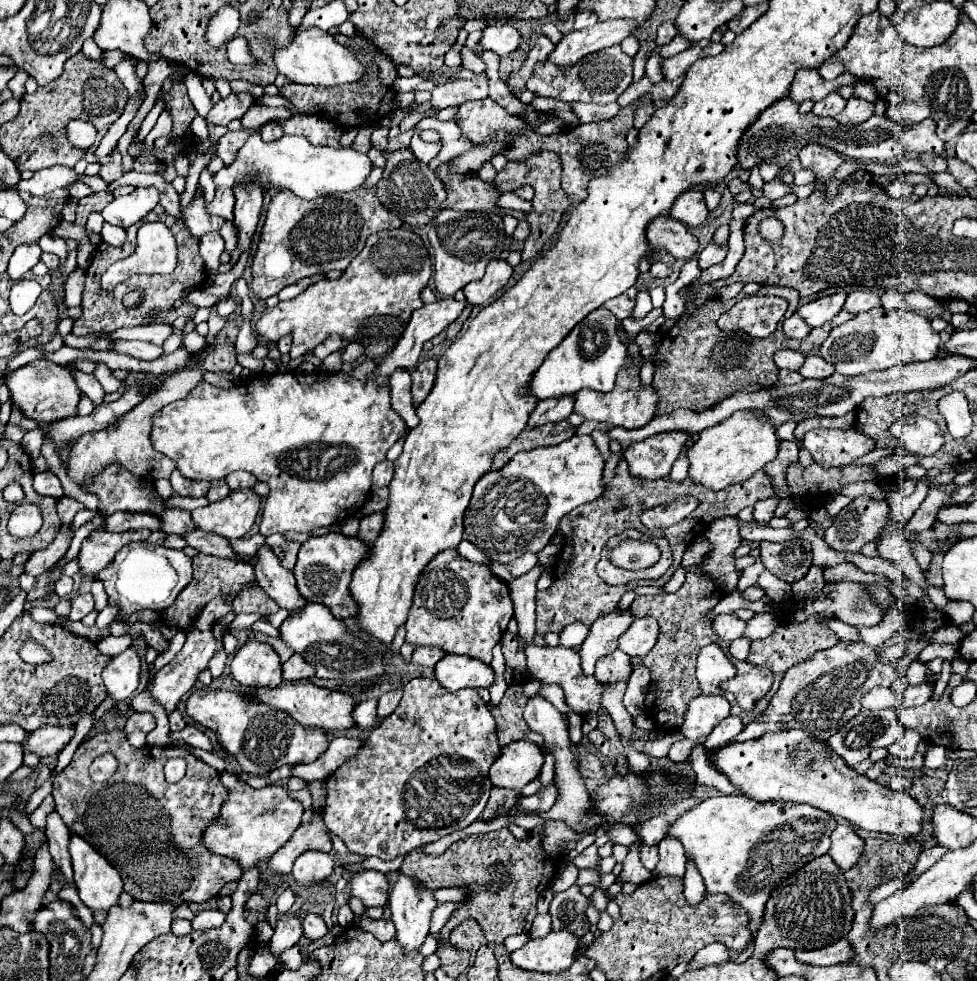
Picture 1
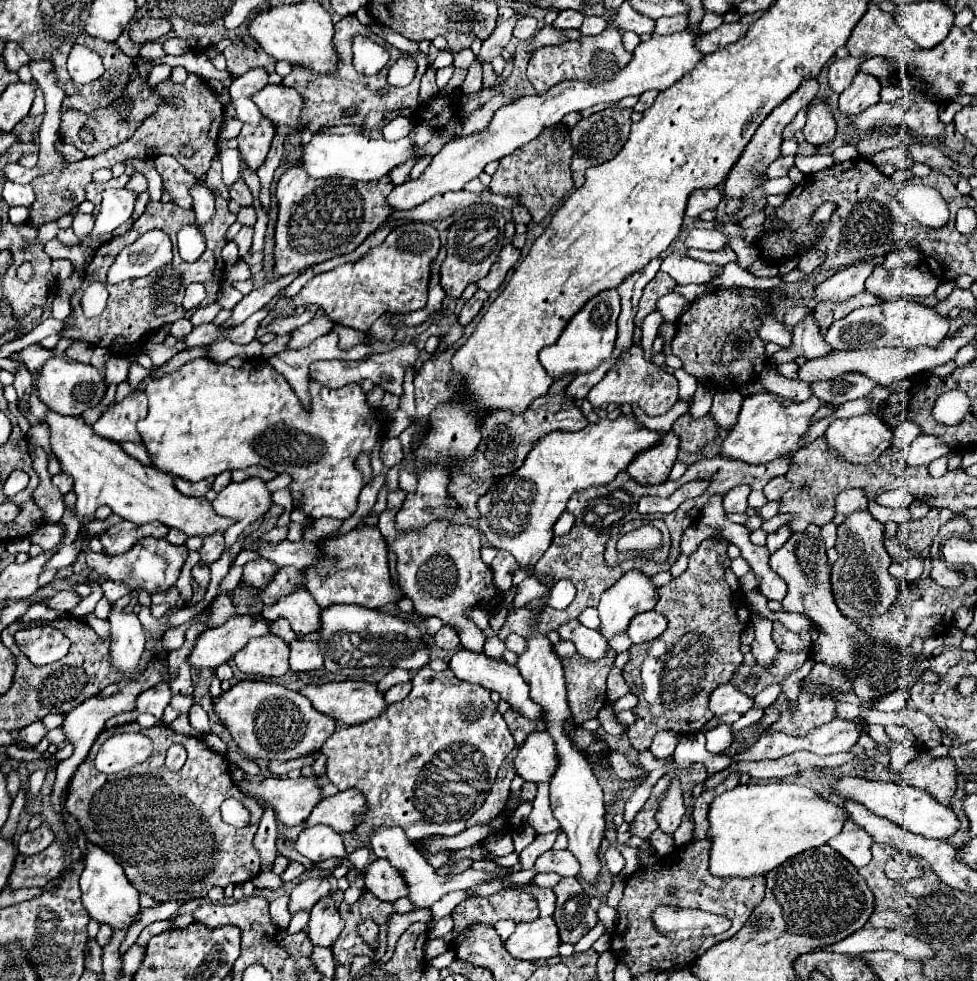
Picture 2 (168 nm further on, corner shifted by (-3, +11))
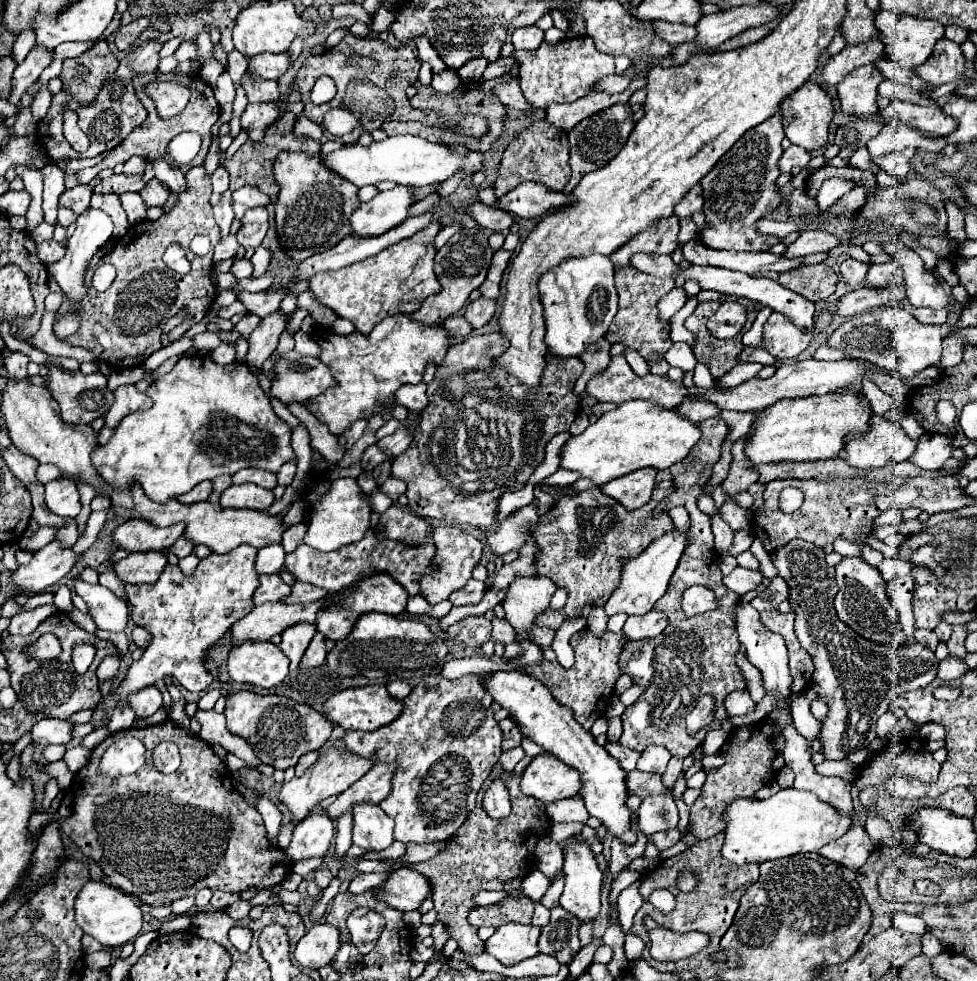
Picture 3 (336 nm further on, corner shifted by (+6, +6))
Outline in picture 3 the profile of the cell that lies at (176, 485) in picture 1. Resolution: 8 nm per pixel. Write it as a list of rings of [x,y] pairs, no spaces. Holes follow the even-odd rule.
[[[204,481],[202,485],[196,485],[190,493],[184,493],[182,497],[178,497],[180,503],[200,503],[200,501],[206,501],[208,497],[212,495],[212,481]]]

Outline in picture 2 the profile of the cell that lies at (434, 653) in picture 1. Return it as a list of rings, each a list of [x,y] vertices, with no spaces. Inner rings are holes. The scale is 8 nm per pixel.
[[[443,626],[435,636],[433,636],[433,642],[435,646],[439,646],[441,650],[455,650],[459,646],[457,642],[457,632],[453,628],[447,628]]]

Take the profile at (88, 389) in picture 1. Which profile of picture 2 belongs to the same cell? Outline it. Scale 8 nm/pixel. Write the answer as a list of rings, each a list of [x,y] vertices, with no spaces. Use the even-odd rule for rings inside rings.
[[[111,356],[111,368],[105,370],[107,386],[123,382],[127,378],[127,370],[129,370],[129,360],[125,356]]]

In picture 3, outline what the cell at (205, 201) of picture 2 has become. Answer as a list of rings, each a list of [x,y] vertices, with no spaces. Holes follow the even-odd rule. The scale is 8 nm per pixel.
[[[166,159],[148,161],[143,177],[146,177],[146,182],[158,177],[158,181],[166,183],[172,193],[182,193],[182,189],[186,189],[186,179],[184,179],[182,169],[168,163]]]

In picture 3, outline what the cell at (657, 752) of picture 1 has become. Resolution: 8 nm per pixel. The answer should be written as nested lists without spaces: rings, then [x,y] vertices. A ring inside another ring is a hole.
[[[656,745],[646,747],[644,753],[642,753],[640,759],[638,759],[636,769],[638,769],[638,771],[650,771],[650,773],[662,775],[662,773],[666,771],[666,765],[668,765],[670,757],[672,757],[672,755],[670,755],[666,749],[662,749],[662,747],[656,747]]]

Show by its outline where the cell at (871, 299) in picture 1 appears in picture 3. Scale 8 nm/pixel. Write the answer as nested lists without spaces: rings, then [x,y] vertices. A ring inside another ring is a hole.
[[[892,261],[872,265],[866,275],[866,285],[870,285],[870,287],[886,287],[886,285],[900,283],[900,281],[904,281],[902,269],[900,269],[900,265],[894,265]]]

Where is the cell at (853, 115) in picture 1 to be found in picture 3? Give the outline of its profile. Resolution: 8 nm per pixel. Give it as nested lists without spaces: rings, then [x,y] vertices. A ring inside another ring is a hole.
[[[874,63],[862,65],[848,73],[838,85],[838,97],[842,103],[842,111],[846,115],[872,115],[878,111],[876,95],[878,85],[882,83],[882,73]]]

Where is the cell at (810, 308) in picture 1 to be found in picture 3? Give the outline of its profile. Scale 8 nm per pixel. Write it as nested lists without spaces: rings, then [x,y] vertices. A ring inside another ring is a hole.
[[[846,259],[840,265],[840,275],[842,275],[842,281],[856,287],[856,285],[860,285],[864,281],[868,269],[870,269],[868,263],[862,263],[862,261],[856,261],[856,259]]]

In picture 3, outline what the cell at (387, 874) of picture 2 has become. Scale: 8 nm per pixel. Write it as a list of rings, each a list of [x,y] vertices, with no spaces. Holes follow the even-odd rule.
[[[402,867],[390,873],[388,881],[380,891],[376,891],[376,895],[398,911],[414,911],[432,895],[432,885],[418,871]]]

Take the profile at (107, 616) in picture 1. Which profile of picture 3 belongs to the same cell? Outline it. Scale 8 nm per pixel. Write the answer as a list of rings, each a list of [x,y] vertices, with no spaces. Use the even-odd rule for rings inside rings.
[[[112,567],[100,573],[100,585],[108,587],[112,593],[116,593],[116,595],[118,595],[118,597],[122,597],[122,599],[126,599],[126,593],[124,593],[124,583],[118,579],[118,575],[114,573],[114,569],[112,569]]]

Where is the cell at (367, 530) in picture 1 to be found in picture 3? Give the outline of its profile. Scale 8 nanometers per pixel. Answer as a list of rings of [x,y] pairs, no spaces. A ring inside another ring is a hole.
[[[388,477],[382,485],[380,485],[380,489],[386,493],[386,495],[390,495],[394,501],[406,491],[406,481],[402,481],[402,479],[396,479],[396,477]]]

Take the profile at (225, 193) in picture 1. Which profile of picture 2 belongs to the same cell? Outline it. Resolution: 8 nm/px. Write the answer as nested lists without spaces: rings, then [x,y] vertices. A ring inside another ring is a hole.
[[[239,178],[231,188],[229,188],[229,198],[235,200],[241,206],[251,206],[253,204],[253,196],[247,188],[247,184],[243,182],[243,178]]]

